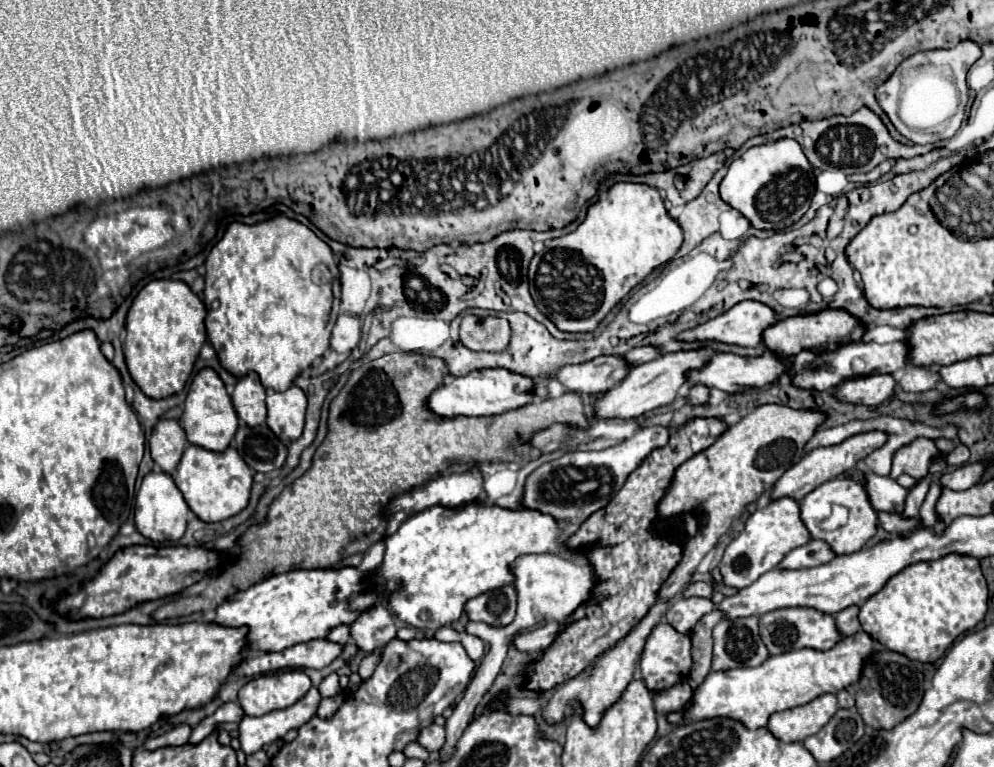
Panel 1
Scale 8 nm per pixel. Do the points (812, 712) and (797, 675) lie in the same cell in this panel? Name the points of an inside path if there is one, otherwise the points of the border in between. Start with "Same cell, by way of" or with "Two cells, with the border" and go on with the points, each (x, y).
Two cells, with the border (767, 728), (769, 717), (773, 713), (807, 705), (807, 703), (821, 695), (825, 695), (825, 693), (832, 693), (837, 696)

